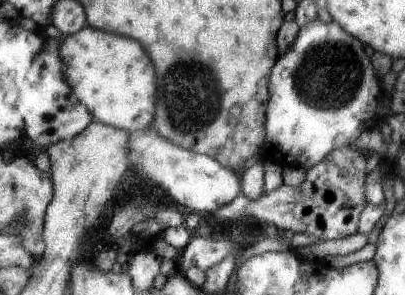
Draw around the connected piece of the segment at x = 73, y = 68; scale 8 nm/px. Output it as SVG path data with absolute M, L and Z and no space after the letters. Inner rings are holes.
M85 26L79 32L63 37L60 54L68 82L96 122L137 133L155 120L155 67L135 39Z

